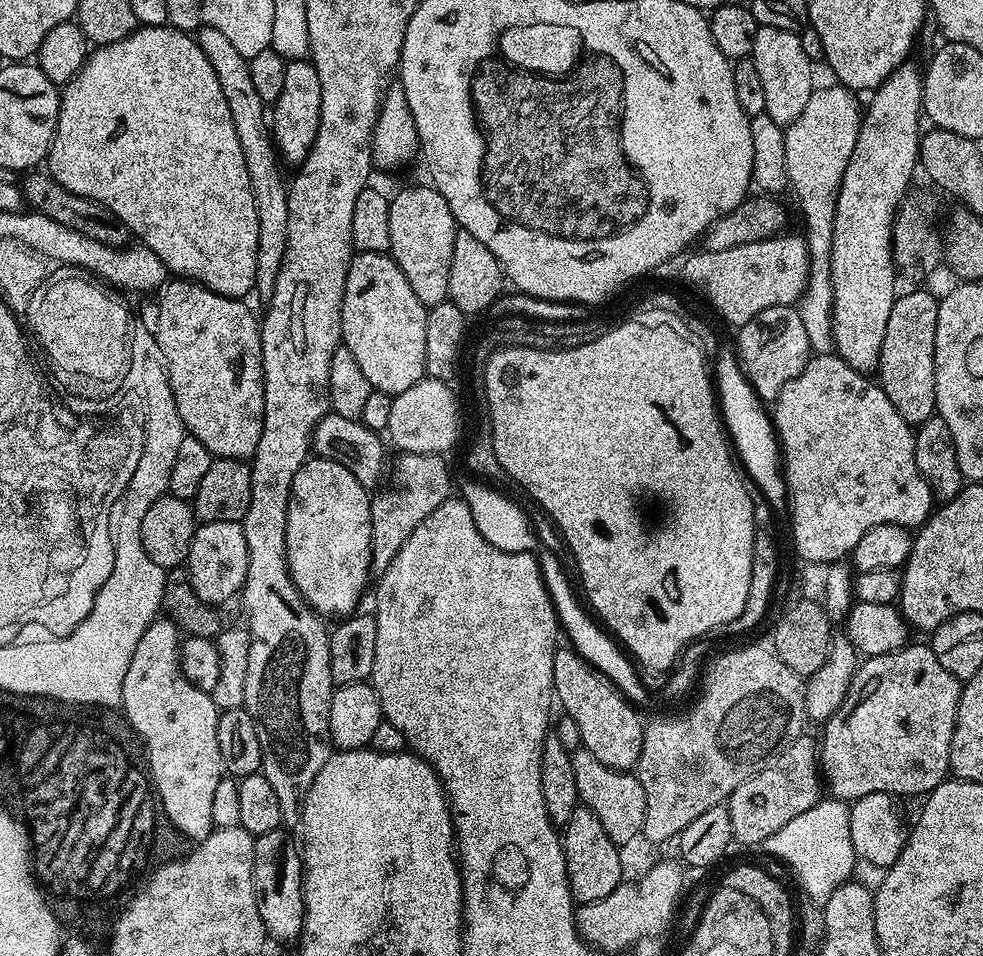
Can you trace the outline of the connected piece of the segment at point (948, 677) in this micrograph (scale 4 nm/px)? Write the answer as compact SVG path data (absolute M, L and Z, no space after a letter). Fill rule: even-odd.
M909 643L897 652L867 657L857 667L846 698L829 720L823 721L824 737L818 740L818 768L823 783L837 800L851 802L866 794L888 792L891 796L920 796L949 779L950 742L958 714L961 681L942 667L927 643Z

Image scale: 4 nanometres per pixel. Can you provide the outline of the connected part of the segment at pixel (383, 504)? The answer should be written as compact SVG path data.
M400 452L397 457L396 465L392 468L392 485L381 496L378 494L372 496L370 546L372 547L372 572L376 574L384 572L386 566L394 562L406 538L410 538L410 534L414 534L414 530L418 530L418 526L422 526L422 522L430 518L434 510L438 510L438 506L449 503L451 496L448 495L452 492L452 476L448 473L448 464L444 461L443 455L431 452Z

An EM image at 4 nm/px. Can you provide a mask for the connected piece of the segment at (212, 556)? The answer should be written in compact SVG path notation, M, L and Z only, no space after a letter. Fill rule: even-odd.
M210 522L197 527L188 551L186 569L189 582L198 598L213 606L221 606L239 593L246 582L246 534L240 522Z

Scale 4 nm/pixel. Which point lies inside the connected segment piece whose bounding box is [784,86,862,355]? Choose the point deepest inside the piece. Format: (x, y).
(819, 142)

